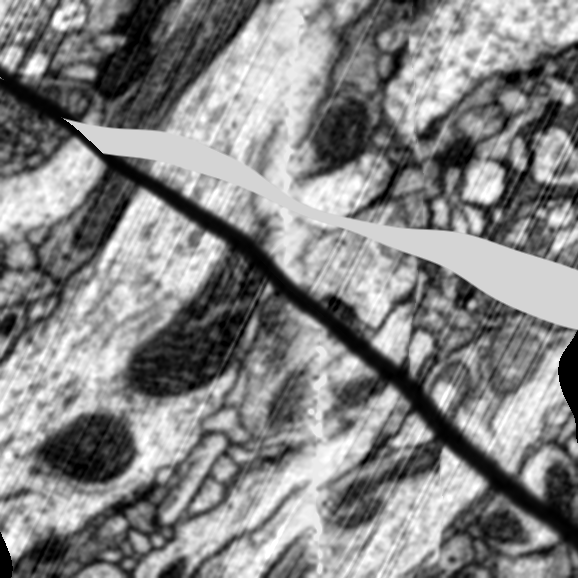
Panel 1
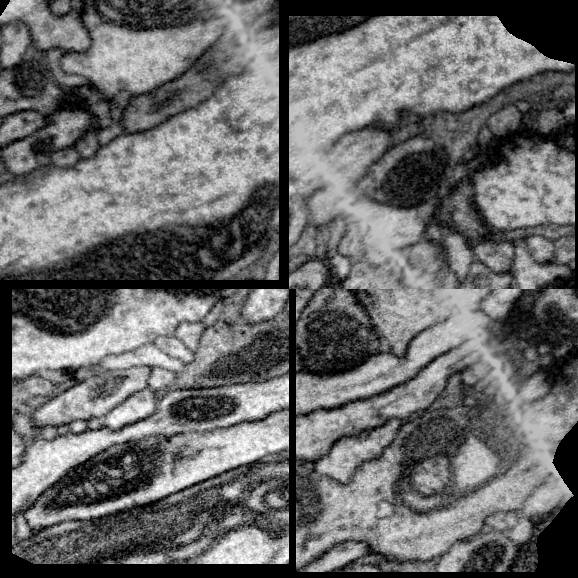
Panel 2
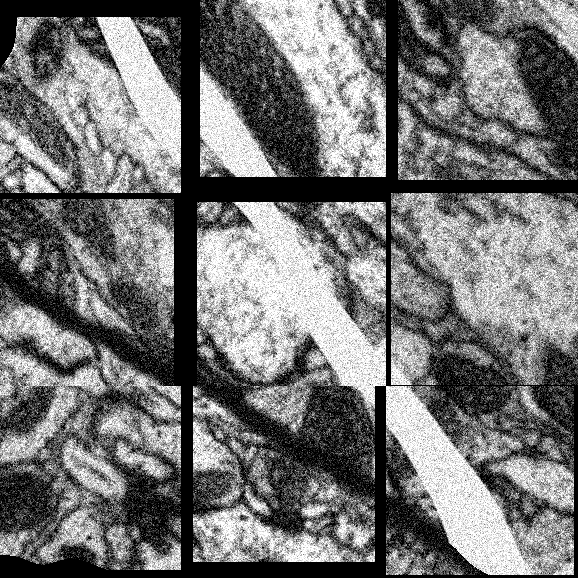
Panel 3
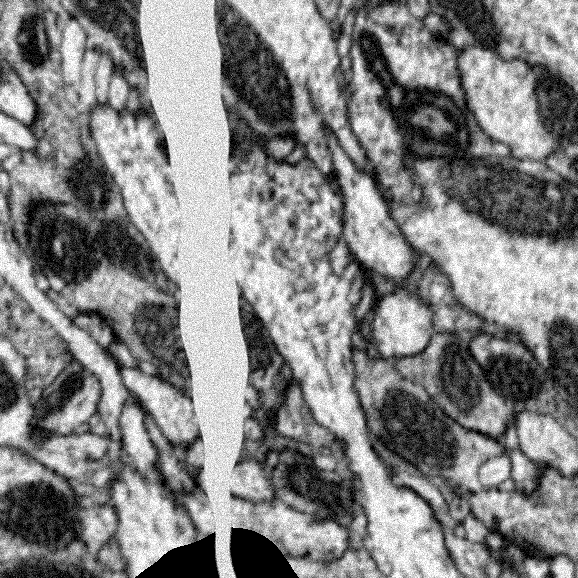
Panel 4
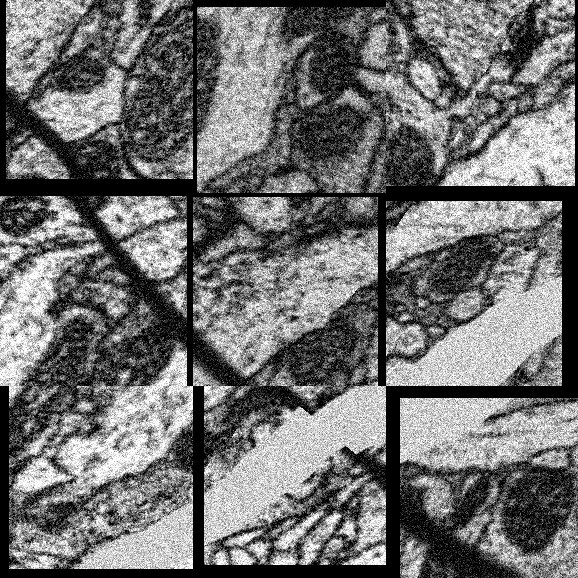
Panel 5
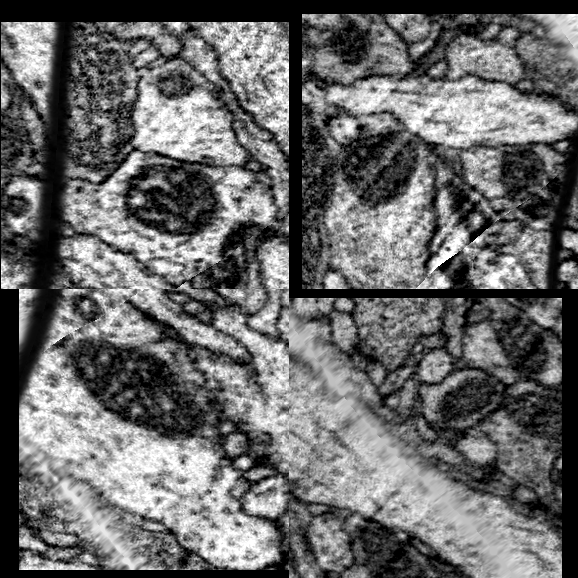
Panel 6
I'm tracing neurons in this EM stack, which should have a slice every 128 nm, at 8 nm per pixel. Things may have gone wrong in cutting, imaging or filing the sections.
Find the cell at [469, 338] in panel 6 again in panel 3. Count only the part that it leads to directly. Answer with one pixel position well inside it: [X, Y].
[552, 483]

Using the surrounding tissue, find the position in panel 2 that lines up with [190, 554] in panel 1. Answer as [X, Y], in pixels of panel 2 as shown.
[107, 442]

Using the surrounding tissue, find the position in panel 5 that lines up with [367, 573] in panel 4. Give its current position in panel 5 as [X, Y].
[554, 224]

